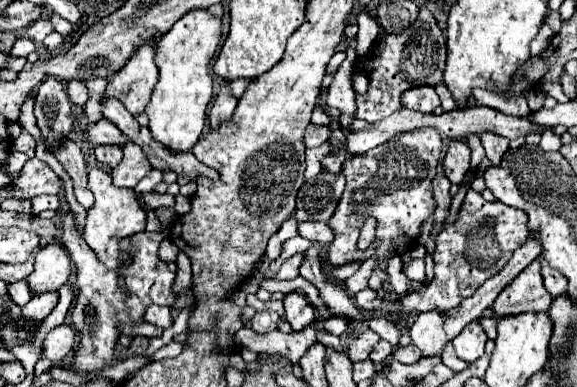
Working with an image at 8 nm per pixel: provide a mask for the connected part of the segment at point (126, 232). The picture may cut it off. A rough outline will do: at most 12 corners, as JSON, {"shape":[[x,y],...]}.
{"shape":[[101,168],[89,170],[95,204],[85,242],[107,268],[125,256],[119,240],[143,232],[135,190]]}

